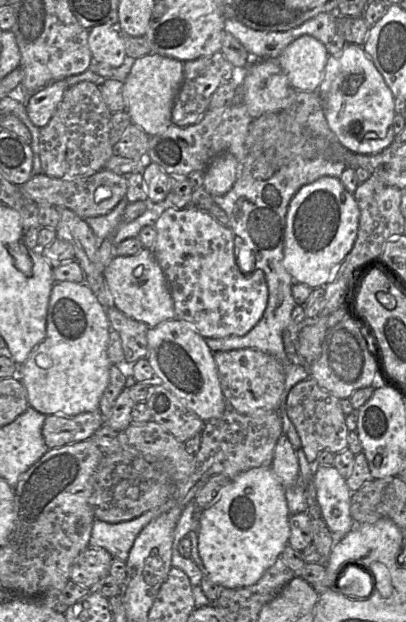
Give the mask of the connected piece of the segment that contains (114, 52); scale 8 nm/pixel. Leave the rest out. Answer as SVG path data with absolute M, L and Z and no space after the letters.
M99 25L91 28L88 45L95 63L117 68L126 60L124 42L116 26Z

